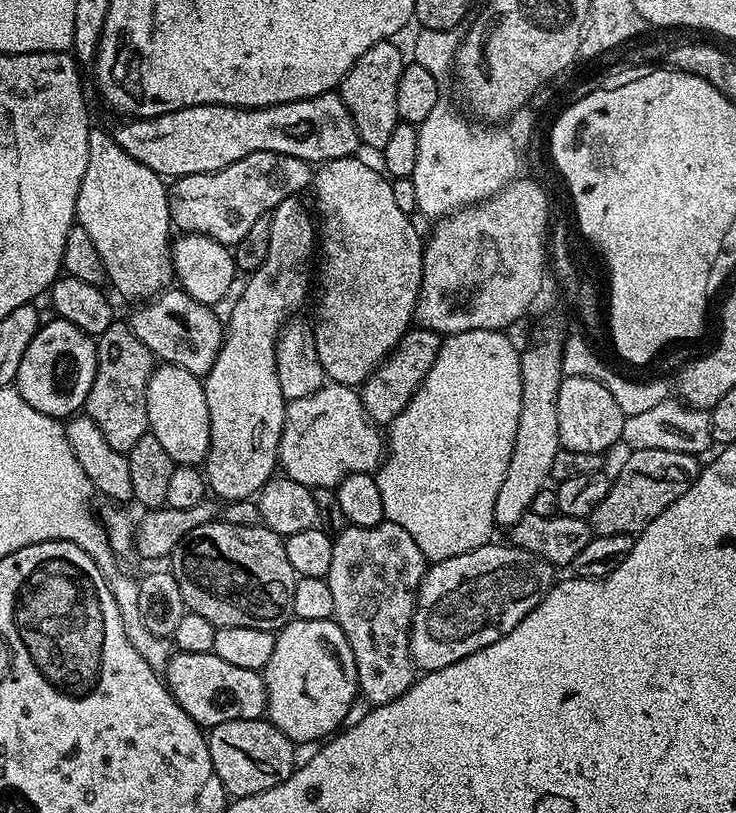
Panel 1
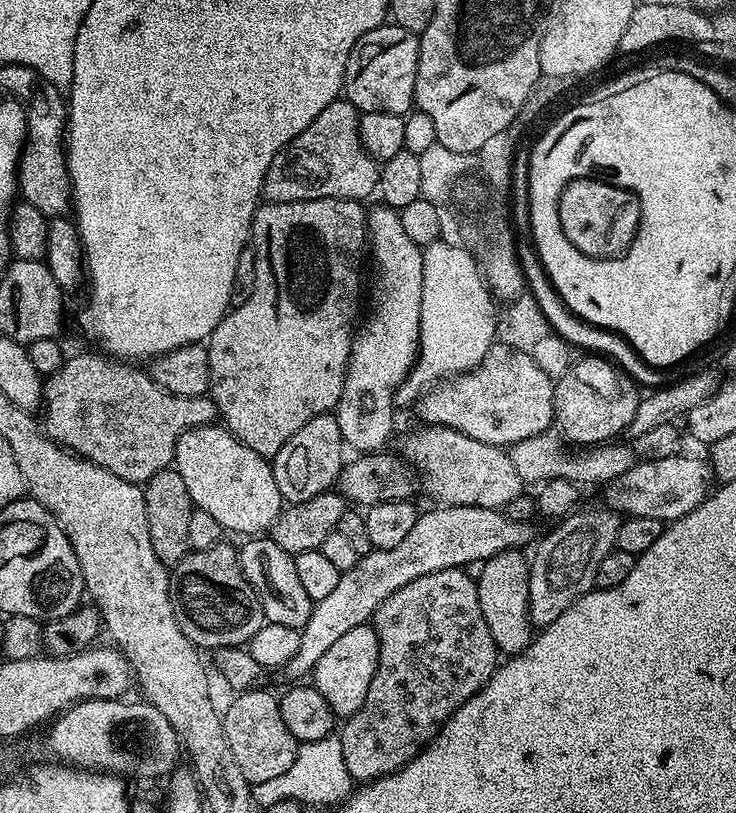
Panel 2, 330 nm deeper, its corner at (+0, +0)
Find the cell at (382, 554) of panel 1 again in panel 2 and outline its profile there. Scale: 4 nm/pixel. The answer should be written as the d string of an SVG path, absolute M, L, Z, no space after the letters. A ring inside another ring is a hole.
M447 568L434 574L422 574L422 578L406 582L406 586L390 594L390 598L378 606L374 627L380 639L380 665L370 682L370 690L366 690L362 706L343 721L344 732L339 733L342 758L346 758L346 770L353 781L371 782L406 766L439 734L442 725L461 704L486 686L496 671L498 649L486 626L486 618L482 618L476 581L466 573L464 568Z

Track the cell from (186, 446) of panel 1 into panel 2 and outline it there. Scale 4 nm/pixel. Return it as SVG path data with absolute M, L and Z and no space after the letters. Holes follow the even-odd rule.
M219 423L187 428L176 443L174 467L190 490L193 505L206 510L229 533L267 533L285 507L271 463Z

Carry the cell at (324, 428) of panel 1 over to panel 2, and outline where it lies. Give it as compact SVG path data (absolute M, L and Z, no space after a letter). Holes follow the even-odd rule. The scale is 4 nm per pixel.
M428 426L423 430L425 432L418 433L409 442L406 456L410 461L411 467L418 473L423 487L425 484L428 487L429 494L436 499L433 501L439 502L444 506L453 504L470 506L473 504L479 508L499 508L503 510L510 502L514 502L514 498L525 495L526 481L520 477L518 470L514 470L512 457L503 447L475 441L474 438L470 438L456 429Z

